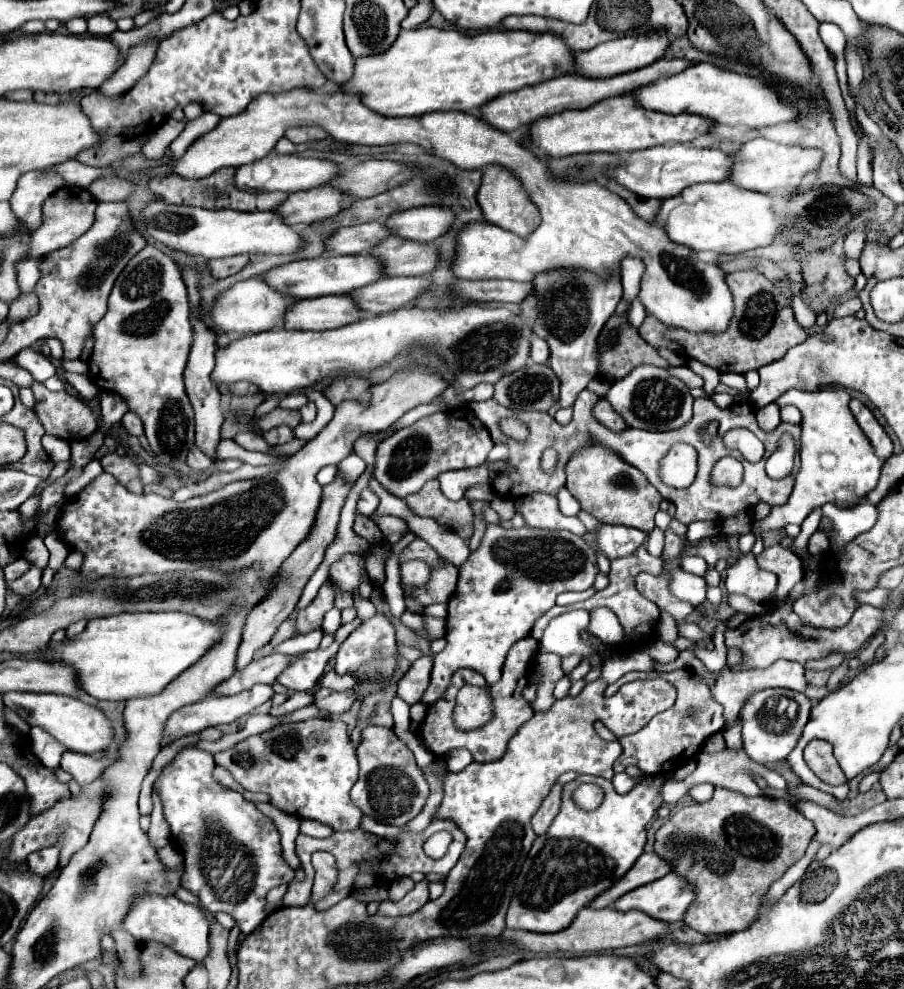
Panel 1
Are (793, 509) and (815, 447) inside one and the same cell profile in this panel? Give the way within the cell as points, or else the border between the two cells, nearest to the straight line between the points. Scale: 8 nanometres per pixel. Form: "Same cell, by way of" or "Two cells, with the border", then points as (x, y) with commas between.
Same cell, by way of (808, 478)

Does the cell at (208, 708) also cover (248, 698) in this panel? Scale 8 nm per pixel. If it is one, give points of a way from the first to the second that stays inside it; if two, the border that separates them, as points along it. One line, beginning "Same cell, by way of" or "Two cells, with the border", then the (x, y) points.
Same cell, by way of (228, 702)

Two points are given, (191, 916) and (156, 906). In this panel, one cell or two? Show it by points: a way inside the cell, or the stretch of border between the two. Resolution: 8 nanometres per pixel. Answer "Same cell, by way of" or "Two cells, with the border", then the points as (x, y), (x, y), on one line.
Same cell, by way of (174, 912)

